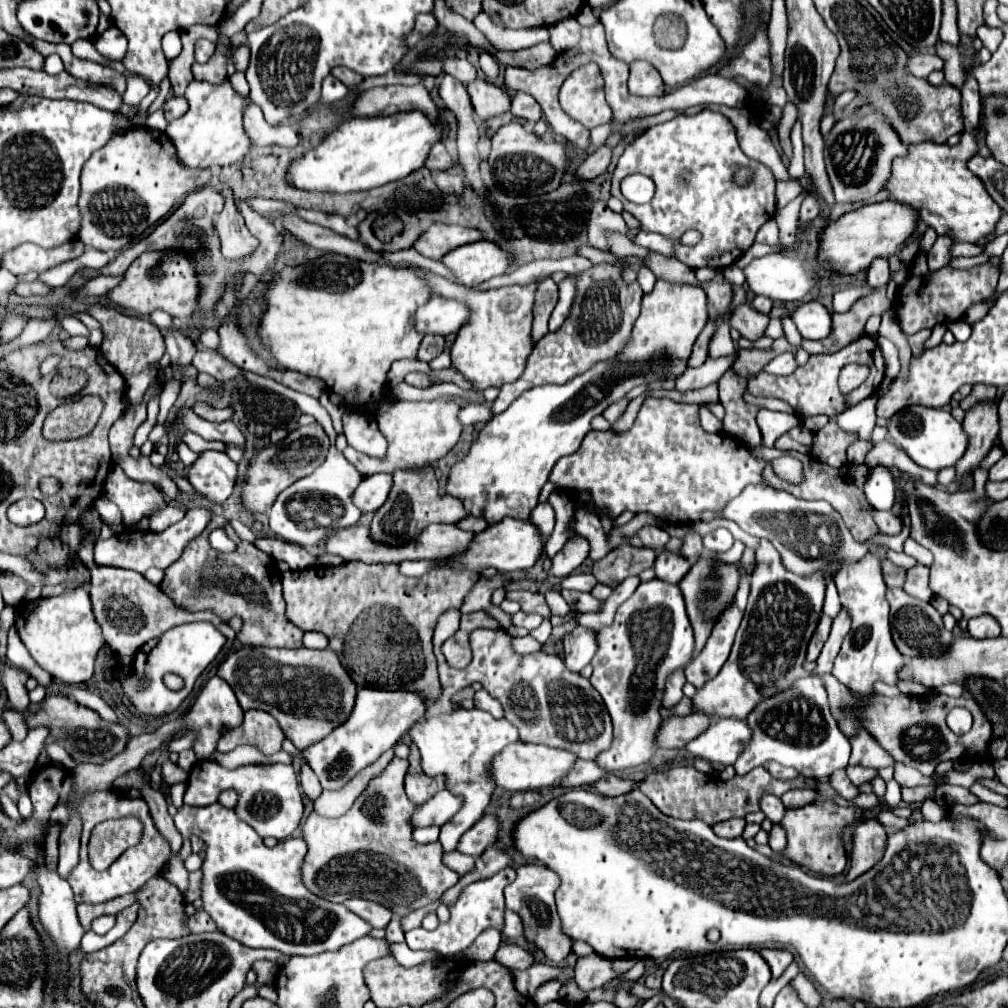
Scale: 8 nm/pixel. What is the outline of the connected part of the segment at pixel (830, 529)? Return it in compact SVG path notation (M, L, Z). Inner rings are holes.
M767 484L745 486L739 496L735 496L731 502L727 502L723 512L707 512L707 514L703 514L701 520L709 522L715 518L733 520L747 534L757 536L757 538L767 538L781 554L787 570L801 574L801 576L825 568L825 564L835 558L843 558L845 564L853 564L869 552L867 544L859 544L853 540L853 536L847 530L847 526L843 524L839 512L833 510L831 504L799 500L799 498L795 498L783 490L775 490Z

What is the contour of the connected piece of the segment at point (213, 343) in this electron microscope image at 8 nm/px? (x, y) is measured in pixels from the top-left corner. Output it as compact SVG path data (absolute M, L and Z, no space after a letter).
M203 327L201 332L201 341L200 343L214 351L218 350L219 346L219 335L215 329Z

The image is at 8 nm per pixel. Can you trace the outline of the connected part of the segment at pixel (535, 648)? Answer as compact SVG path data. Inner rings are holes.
M525 636L525 638L515 638L513 640L513 648L519 650L521 654L527 654L527 652L539 652L539 650L543 650L543 644L537 642L533 636Z

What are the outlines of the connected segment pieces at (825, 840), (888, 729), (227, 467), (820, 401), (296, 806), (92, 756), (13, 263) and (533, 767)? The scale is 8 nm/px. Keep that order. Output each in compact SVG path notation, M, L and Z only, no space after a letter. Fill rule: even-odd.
M819 778L817 786L817 800L801 806L801 808L789 808L785 812L785 818L781 820L781 826L787 830L787 848L779 852L779 856L789 858L793 864L803 866L815 874L821 876L837 876L845 870L845 846L843 846L843 830L846 823L854 825L863 819L863 810L856 807L839 806L835 804L837 790L829 784L829 778Z
M825 676L825 686L827 686L827 694L829 694L829 702L831 702L831 712L835 716L835 720L839 722L839 726L843 728L845 734L853 734L855 732L855 718L859 718L859 724L869 730L877 742L889 752L895 754L897 762L903 762L911 768L917 768L921 774L931 776L933 772L933 764L955 760L955 758L967 758L967 754L977 754L979 758L987 758L987 746L991 740L991 722L987 722L987 716L983 714L983 710L979 710L979 704L971 698L971 696L961 696L961 698L951 698L945 694L933 694L933 696L907 696L901 694L897 698L887 698L887 696L873 696L865 702L859 702L859 710L849 710L849 714L841 712L841 704L851 706L851 702L855 702L855 698L851 698L851 692L833 676ZM955 706L965 706L967 710L971 710L973 714L973 728L963 734L957 736L949 730L949 726L945 724L945 716L951 708Z
M205 450L191 464L187 472L189 484L211 502L225 502L233 494L237 482L237 464L225 454L215 450Z
M861 336L861 338L857 338L855 342L851 342L849 346L845 346L843 350L839 350L835 354L811 354L807 364L797 368L795 374L773 376L773 374L767 374L767 372L759 372L759 374L751 376L749 392L753 396L775 396L775 398L781 398L781 400L789 402L795 408L795 414L801 416L801 418L815 416L815 414L827 414L831 418L831 416L841 414L849 406L855 406L857 402L869 398L871 394L875 394L879 384L881 384L881 380L883 380L883 374L885 374L885 362L883 362L883 356L881 356L881 348L869 336ZM851 362L867 366L869 368L869 376L857 390L853 390L849 394L841 394L839 384L837 384L839 370L843 366L851 364Z
M201 760L193 766L193 770L189 774L185 804L189 804L189 806L215 804L219 794L227 788L239 792L239 804L237 804L239 818L241 818L241 822L247 822L261 838L273 836L277 840L285 840L287 836L291 836L297 830L301 816L303 816L303 800L301 800L301 788L299 788L293 766L253 764L253 766L239 766L235 770L227 770L215 762Z
M61 694L47 696L43 702L39 702L37 712L29 712L29 708L19 710L19 712L25 716L25 722L29 728L37 728L37 726L49 728L49 736L55 742L59 742L69 752L69 756L77 762L103 764L105 760L111 760L115 754L123 752L127 746L127 740L129 740L127 730L123 726L105 722L95 710L81 706L73 698L67 698Z
M79 240L67 242L67 244L51 248L51 250L35 246L35 244L23 244L23 246L17 246L15 250L7 252L3 256L1 266L7 268L9 272L13 272L15 276L27 274L27 272L45 272L57 264L79 258L83 254L83 250L85 250L85 246Z
M515 742L507 746L507 750L501 750L493 760L491 760L491 770L495 778L495 786L511 790L511 792L525 792L525 790L537 790L537 788L549 788L553 782L563 778L569 768L575 762L575 754L567 750L557 750L557 748L547 748L541 744L523 744Z

